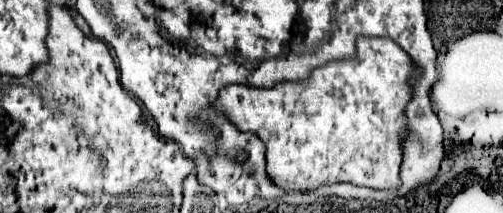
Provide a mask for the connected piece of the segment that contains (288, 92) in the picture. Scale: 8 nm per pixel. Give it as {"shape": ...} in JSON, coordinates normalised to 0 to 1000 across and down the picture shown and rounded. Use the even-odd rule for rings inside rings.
{"shape":[[[714,174],[710,183],[710,277],[706,286],[662,286],[638,324],[626,324],[610,380],[598,390],[551,390],[543,418],[507,418],[507,408],[487,408],[487,399],[451,399],[439,418],[431,502],[479,606],[479,615],[499,615],[523,653],[531,681],[531,812],[535,831],[563,887],[626,887],[634,869],[650,859],[670,859],[670,850],[694,850],[706,869],[726,869],[742,887],[789,887],[793,859],[793,784],[797,784],[797,634],[805,596],[805,493],[817,465],[817,408],[813,408],[813,362],[825,343],[821,286],[805,258],[805,239],[777,183],[769,174]]]}

